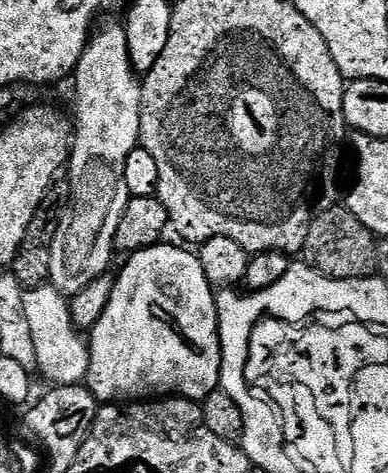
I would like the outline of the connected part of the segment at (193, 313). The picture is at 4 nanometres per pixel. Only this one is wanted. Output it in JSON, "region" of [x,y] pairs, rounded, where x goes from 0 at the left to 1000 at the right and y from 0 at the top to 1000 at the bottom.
{"region":[[[407,514],[361,526],[356,535],[330,537],[322,562],[312,569],[312,579],[299,579],[286,632],[276,641],[276,658],[245,683],[245,691],[227,706],[224,727],[229,734],[229,784],[224,791],[224,818],[250,837],[253,850],[302,852],[314,844],[415,844],[428,835],[451,839],[477,839],[485,848],[510,852],[526,850],[534,835],[562,829],[567,816],[567,691],[559,689],[559,632],[552,605],[539,600],[534,581],[523,581],[515,541],[505,533],[485,535],[464,516],[425,518]]]}

